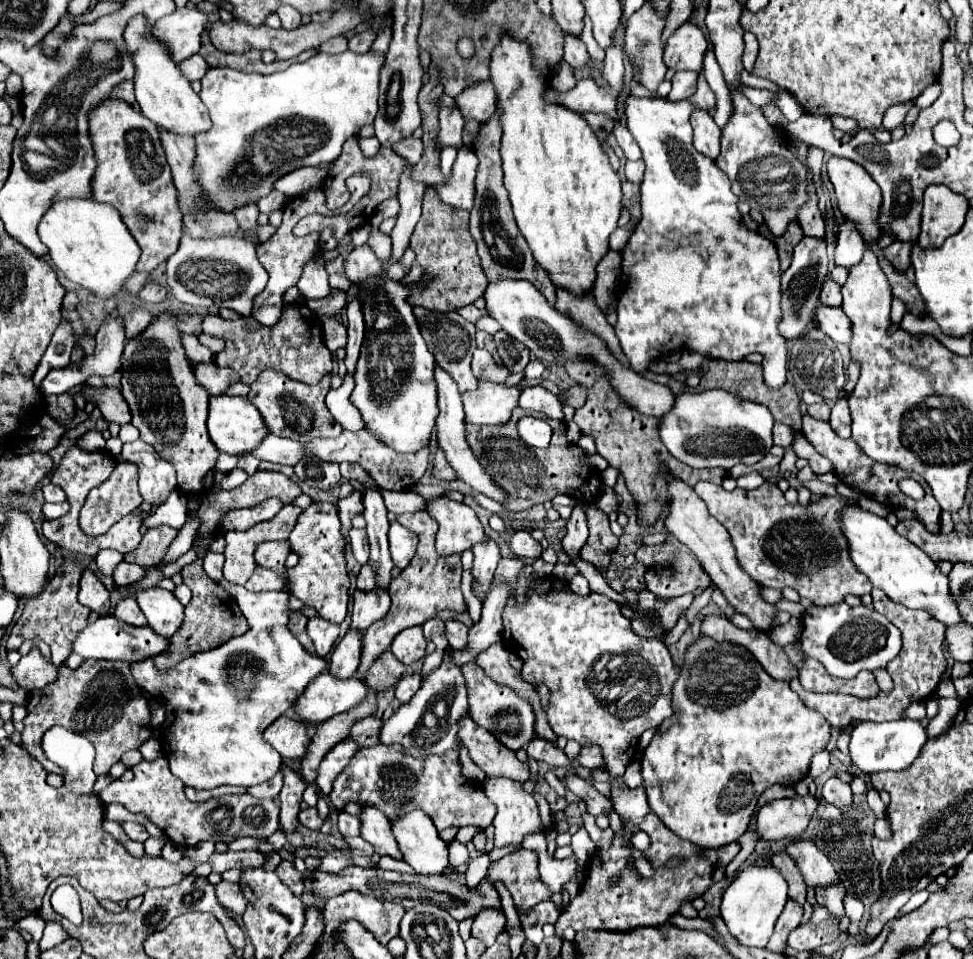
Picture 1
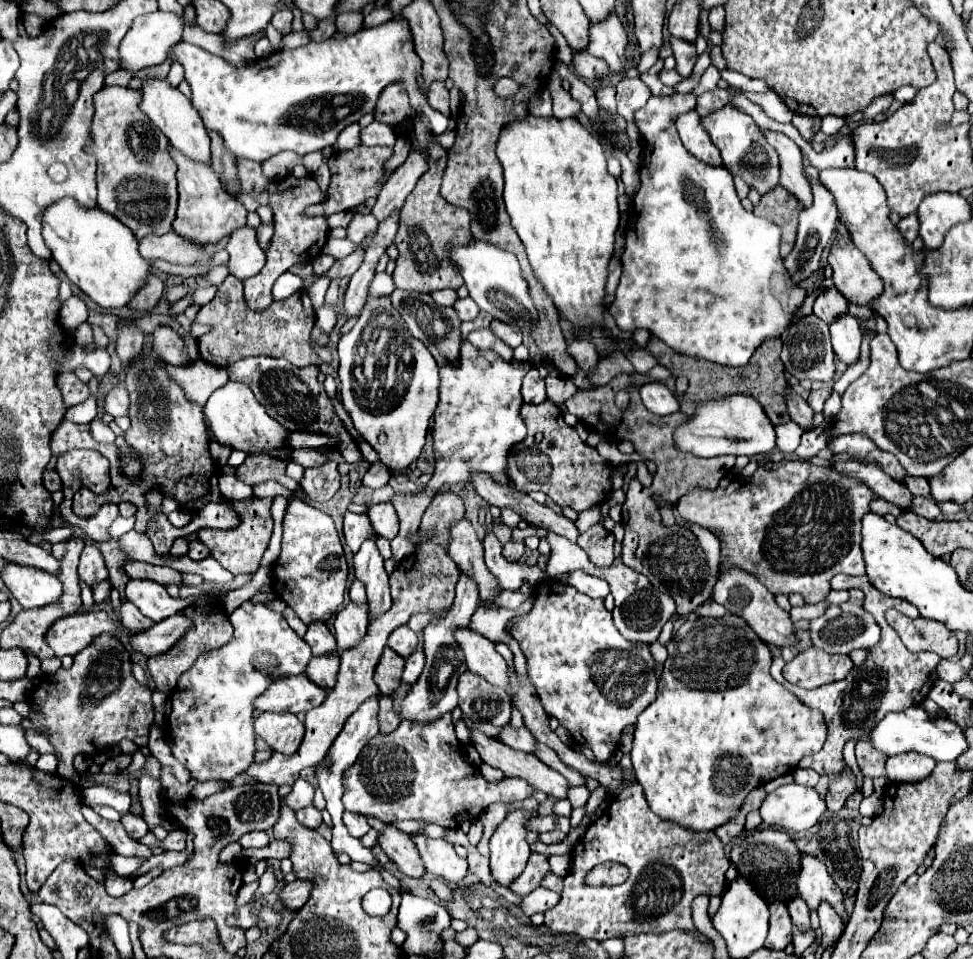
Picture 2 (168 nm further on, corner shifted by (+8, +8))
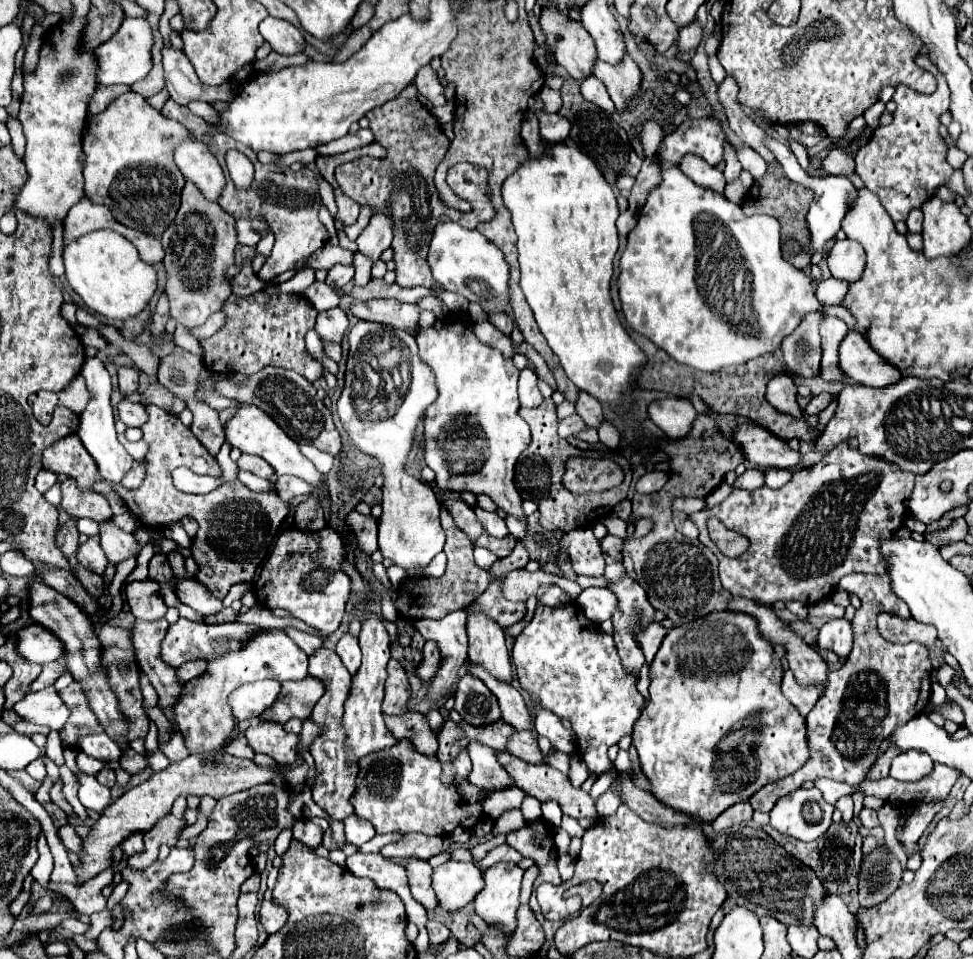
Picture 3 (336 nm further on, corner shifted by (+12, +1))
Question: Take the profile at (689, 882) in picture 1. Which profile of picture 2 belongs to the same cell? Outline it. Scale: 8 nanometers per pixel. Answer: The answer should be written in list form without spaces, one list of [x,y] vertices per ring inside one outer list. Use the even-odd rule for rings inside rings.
[[[639,784],[625,786],[615,796],[615,800],[607,806],[607,810],[587,828],[585,836],[573,848],[571,856],[573,856],[573,864],[567,878],[563,880],[561,900],[555,908],[545,912],[545,926],[551,932],[577,934],[585,940],[623,938],[641,932],[669,932],[681,928],[681,930],[693,930],[697,934],[697,940],[703,942],[705,936],[695,930],[691,920],[691,902],[699,894],[719,896],[725,888],[725,872],[729,868],[729,860],[725,858],[723,844],[719,842],[715,832],[691,832],[687,828],[679,828],[679,824],[671,824],[669,820],[655,816],[647,806],[647,800]],[[605,860],[615,860],[625,864],[629,868],[627,882],[621,886],[607,886],[607,888],[587,886],[585,884],[587,872]]]

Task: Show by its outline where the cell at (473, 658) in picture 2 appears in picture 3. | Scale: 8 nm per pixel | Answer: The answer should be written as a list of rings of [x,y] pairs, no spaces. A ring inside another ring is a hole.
[[[469,663],[467,673],[479,677],[495,693],[495,697],[499,699],[499,709],[503,713],[503,719],[511,727],[515,727],[517,731],[531,729],[531,713],[527,709],[523,695],[515,687],[511,687],[507,683],[499,683],[495,677],[487,675],[487,671],[483,671],[479,665],[473,665],[473,663]]]

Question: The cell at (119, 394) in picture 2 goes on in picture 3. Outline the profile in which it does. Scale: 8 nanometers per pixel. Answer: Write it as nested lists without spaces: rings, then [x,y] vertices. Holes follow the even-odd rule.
[[[123,399],[119,403],[119,419],[127,427],[141,427],[147,421],[147,409],[141,403],[133,403],[129,399]]]

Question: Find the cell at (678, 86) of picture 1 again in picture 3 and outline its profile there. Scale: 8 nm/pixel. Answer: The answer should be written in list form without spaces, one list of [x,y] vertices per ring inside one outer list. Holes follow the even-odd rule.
[[[695,19],[693,23],[685,25],[679,29],[679,41],[677,41],[677,49],[679,51],[689,51],[695,49],[703,39],[703,25],[699,19]]]

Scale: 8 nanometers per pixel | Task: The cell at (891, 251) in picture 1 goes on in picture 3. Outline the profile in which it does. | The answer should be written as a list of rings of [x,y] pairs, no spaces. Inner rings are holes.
[[[913,209],[907,217],[907,227],[911,233],[921,233],[921,221],[923,221],[923,215],[921,215],[921,209]]]

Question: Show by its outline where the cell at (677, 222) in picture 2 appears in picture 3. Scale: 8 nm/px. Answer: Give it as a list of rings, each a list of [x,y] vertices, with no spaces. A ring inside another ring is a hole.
[[[659,161],[659,165],[663,181],[651,191],[647,203],[641,207],[639,223],[629,233],[627,249],[621,255],[621,273],[617,281],[627,323],[667,351],[677,363],[699,371],[741,365],[759,355],[777,351],[781,341],[797,329],[801,319],[819,309],[811,277],[781,257],[779,221],[771,215],[747,217],[741,207],[731,203],[725,195],[715,195],[713,191],[691,183],[691,179],[673,163]],[[729,303],[735,307],[733,313],[727,313]],[[729,315],[737,315],[737,321],[733,323]]]

